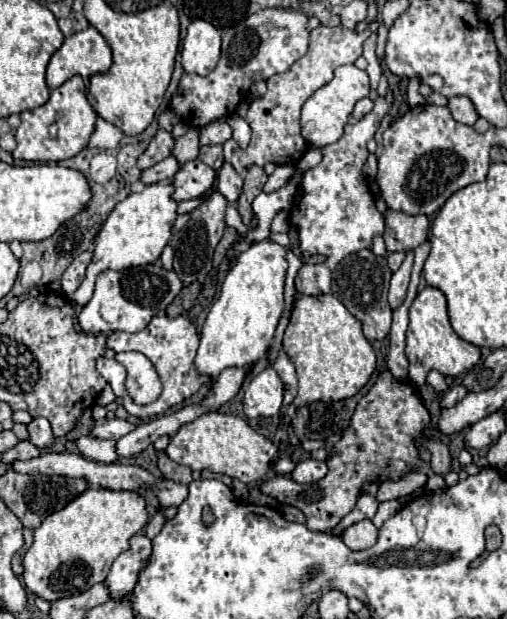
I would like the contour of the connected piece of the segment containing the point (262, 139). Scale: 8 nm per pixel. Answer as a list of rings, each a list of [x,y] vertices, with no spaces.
[[[316,27],[310,31],[310,45],[308,45],[308,51],[302,59],[298,59],[286,73],[280,73],[280,75],[272,75],[266,83],[268,83],[268,91],[260,97],[260,99],[254,99],[244,121],[248,121],[250,129],[252,129],[252,139],[248,143],[246,149],[240,149],[240,145],[234,141],[234,139],[228,139],[224,143],[224,161],[230,163],[238,174],[243,176],[250,167],[250,165],[258,165],[258,167],[264,167],[266,163],[274,163],[274,165],[292,165],[300,159],[300,155],[306,151],[306,141],[302,139],[300,135],[300,109],[304,105],[304,101],[316,91],[320,89],[322,85],[326,85],[332,75],[334,75],[334,69],[338,65],[346,65],[346,63],[354,63],[360,55],[362,55],[362,43],[364,39],[368,37],[370,33],[364,31],[364,33],[356,33],[354,29],[344,29],[344,27]]]

